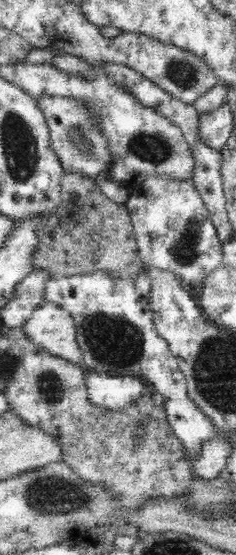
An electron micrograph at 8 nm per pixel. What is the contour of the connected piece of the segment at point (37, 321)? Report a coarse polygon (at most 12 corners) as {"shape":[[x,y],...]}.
{"shape":[[43,301],[25,320],[31,342],[82,364],[74,319]]}

